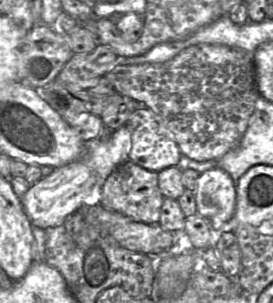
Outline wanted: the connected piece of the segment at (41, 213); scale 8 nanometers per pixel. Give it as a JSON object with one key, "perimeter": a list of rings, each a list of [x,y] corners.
{"perimeter":[[[126,125],[116,129],[107,141],[96,138],[84,142],[85,152],[80,159],[54,168],[50,175],[41,177],[37,183],[31,185],[20,199],[32,225],[41,229],[60,226],[85,204],[100,204],[101,190],[106,179],[116,167],[128,160],[132,146],[131,132]]]}

